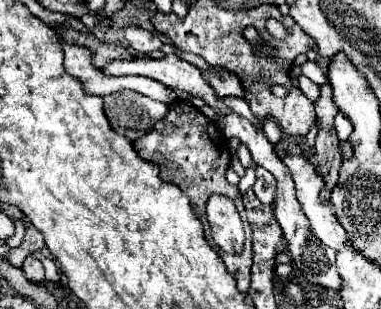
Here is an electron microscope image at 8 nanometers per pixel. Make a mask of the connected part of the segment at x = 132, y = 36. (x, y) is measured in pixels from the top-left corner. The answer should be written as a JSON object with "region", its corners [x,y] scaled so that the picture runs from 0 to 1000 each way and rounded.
{"region":[[[336,81],[325,87],[325,120],[341,139],[341,152],[362,172],[394,172],[394,165],[415,165],[425,152],[425,133],[415,120],[399,120],[394,100],[362,87],[362,81]]]}

